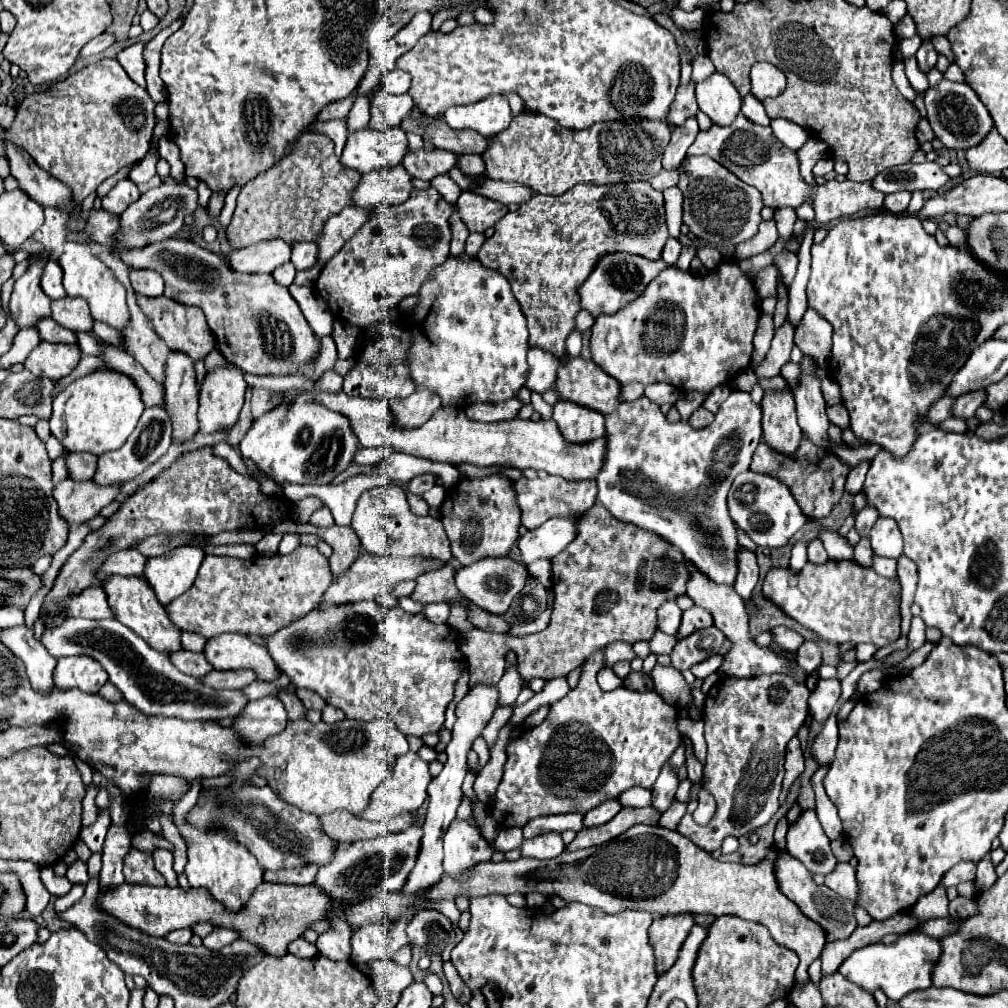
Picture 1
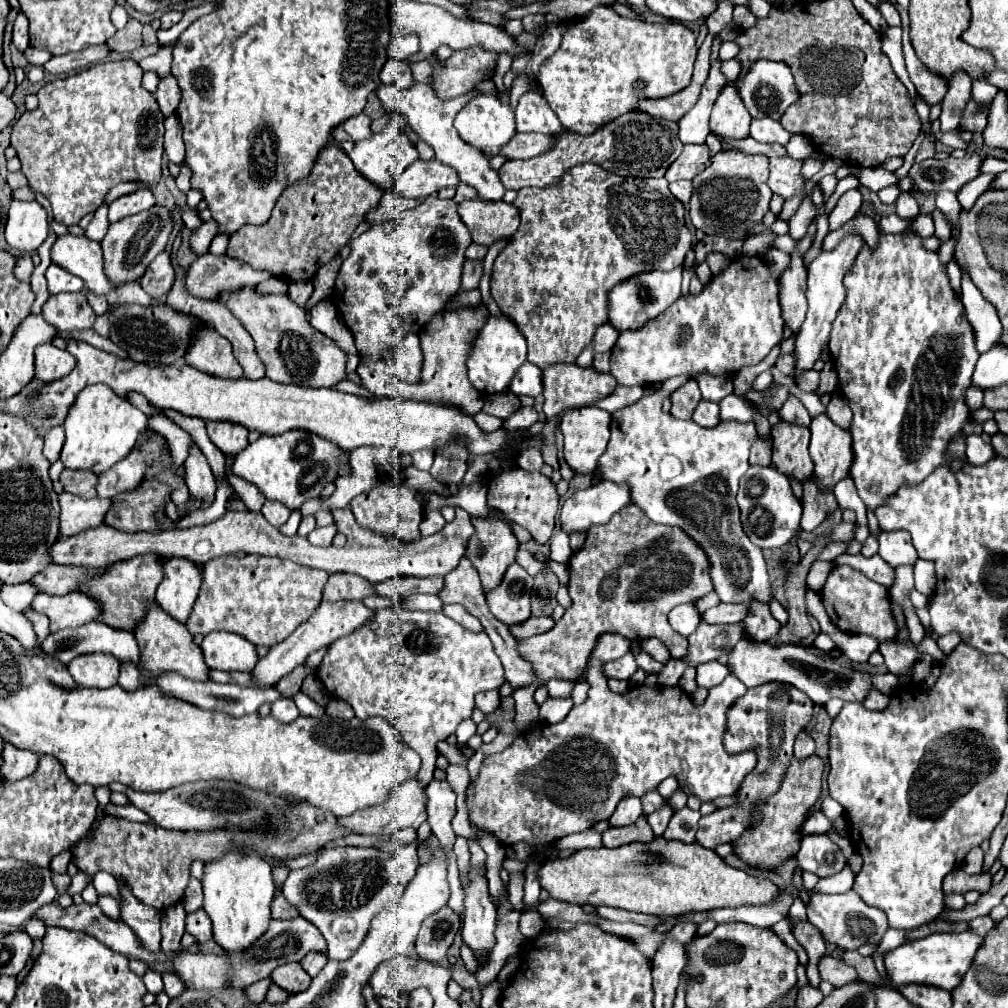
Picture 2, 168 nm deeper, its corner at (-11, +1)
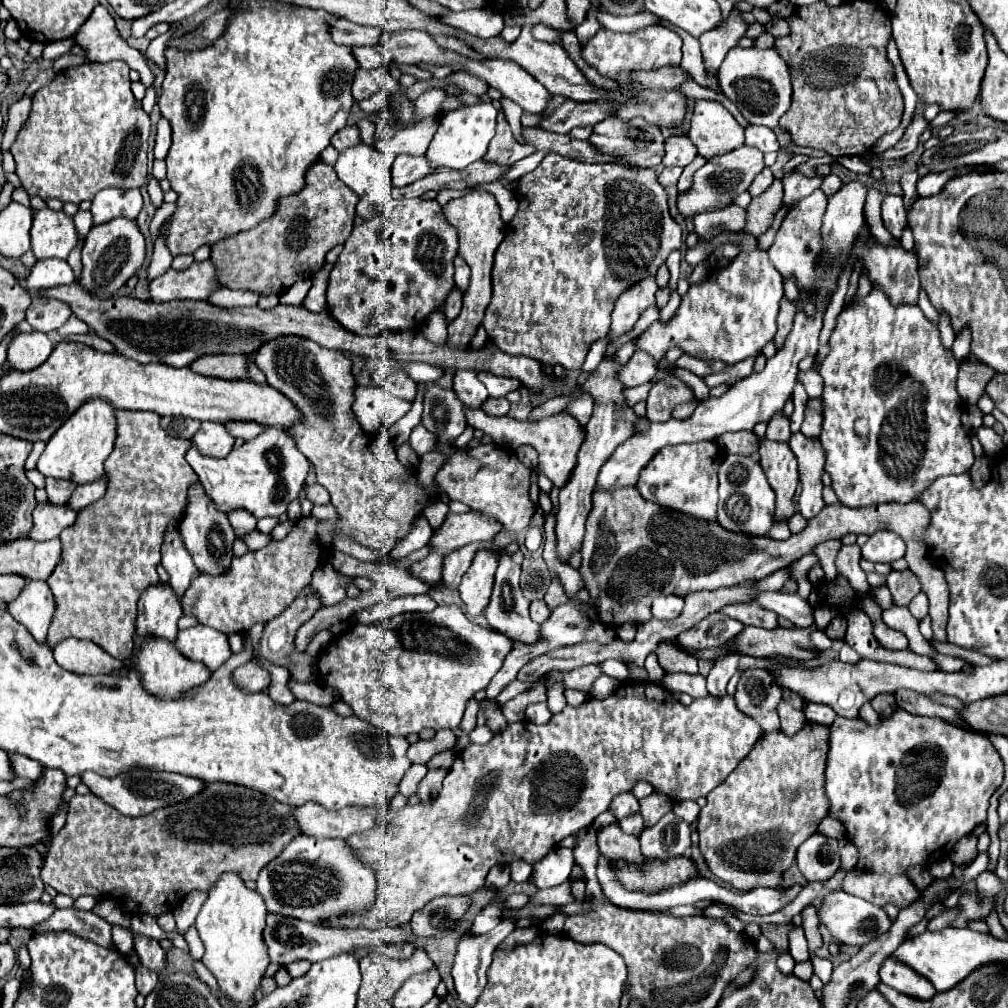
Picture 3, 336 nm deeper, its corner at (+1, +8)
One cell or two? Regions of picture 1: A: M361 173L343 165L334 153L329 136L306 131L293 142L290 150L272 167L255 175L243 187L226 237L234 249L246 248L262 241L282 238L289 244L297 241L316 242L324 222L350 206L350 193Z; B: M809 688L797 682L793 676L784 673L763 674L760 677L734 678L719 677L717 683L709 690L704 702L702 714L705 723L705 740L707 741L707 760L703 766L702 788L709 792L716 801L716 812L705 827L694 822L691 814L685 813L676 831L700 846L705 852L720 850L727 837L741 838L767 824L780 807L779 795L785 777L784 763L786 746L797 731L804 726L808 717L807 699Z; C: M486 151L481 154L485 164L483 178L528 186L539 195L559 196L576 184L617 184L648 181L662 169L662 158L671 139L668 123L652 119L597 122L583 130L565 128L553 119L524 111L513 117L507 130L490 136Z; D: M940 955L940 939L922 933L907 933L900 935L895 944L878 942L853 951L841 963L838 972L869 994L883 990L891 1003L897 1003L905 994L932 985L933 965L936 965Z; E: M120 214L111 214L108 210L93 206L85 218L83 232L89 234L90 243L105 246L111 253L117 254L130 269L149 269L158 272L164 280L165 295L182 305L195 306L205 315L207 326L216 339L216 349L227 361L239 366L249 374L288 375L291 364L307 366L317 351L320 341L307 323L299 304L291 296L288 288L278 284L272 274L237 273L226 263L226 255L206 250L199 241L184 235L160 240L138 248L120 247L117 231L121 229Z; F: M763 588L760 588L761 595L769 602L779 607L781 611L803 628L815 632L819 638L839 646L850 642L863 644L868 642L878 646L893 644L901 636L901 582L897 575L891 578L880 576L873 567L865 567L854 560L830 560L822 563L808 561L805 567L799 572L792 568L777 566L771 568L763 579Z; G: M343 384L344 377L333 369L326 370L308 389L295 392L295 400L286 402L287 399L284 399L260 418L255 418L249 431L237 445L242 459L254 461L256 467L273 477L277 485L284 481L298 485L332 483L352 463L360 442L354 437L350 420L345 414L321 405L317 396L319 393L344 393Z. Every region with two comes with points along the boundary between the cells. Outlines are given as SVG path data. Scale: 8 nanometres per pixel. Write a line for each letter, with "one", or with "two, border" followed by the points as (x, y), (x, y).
A: one
B: one
C: one
D: one
E: one
F: one
G: one

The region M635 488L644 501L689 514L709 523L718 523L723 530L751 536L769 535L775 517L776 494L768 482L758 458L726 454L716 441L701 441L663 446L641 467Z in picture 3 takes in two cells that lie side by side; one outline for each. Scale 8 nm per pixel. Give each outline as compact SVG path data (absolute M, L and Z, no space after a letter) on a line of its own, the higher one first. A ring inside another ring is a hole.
M701 441L663 446L641 467L635 488L644 501L689 514L709 523L718 523L720 465L724 462L725 451L716 441Z
M726 454L719 468L718 479L718 525L722 526L723 530L736 534L769 535L772 524L776 522L776 494L758 458Z

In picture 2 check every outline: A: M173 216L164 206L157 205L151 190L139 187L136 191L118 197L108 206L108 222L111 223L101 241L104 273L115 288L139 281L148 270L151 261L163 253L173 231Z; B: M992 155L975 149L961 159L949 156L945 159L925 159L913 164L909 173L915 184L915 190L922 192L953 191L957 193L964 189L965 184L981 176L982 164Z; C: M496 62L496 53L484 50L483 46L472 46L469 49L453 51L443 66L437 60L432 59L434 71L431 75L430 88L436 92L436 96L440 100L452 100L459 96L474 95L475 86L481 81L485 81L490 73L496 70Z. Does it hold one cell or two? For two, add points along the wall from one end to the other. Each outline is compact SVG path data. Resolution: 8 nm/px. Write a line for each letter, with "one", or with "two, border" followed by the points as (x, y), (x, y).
A: two, border (156, 204), (134, 214), (124, 216), (111, 224)
B: one
C: one

